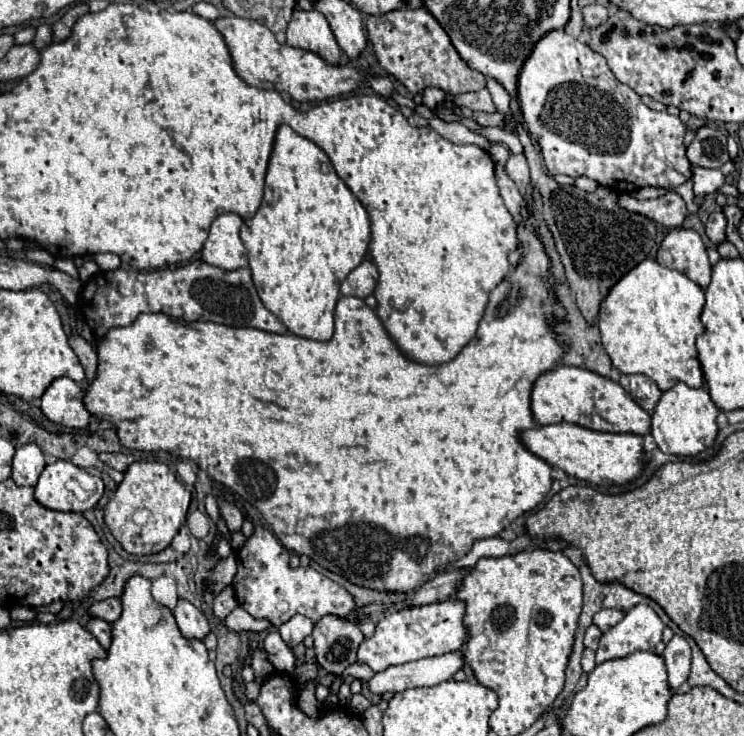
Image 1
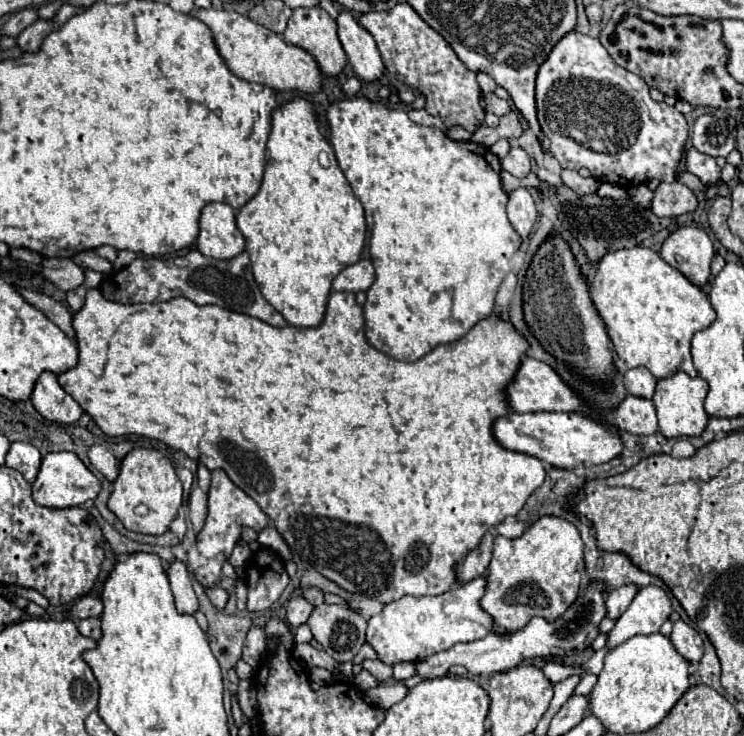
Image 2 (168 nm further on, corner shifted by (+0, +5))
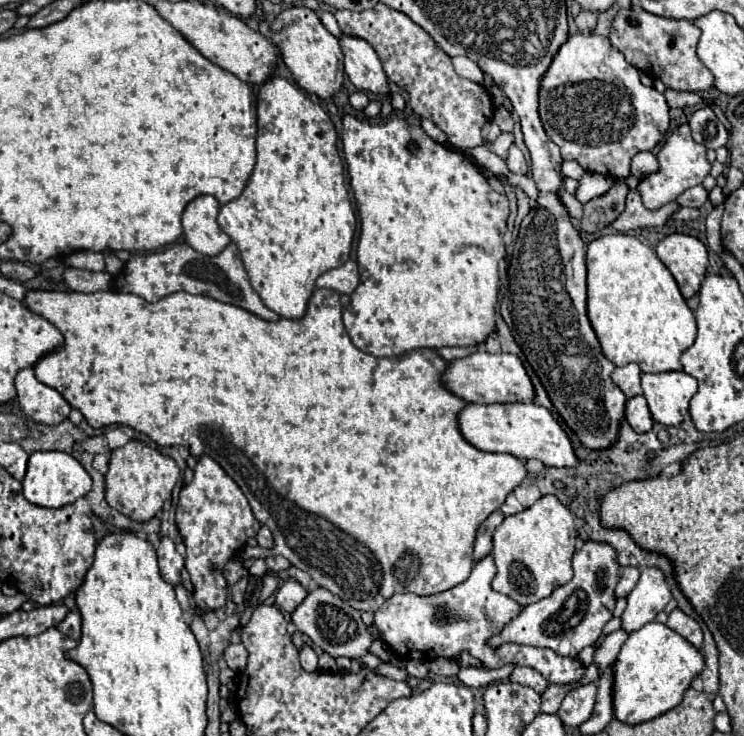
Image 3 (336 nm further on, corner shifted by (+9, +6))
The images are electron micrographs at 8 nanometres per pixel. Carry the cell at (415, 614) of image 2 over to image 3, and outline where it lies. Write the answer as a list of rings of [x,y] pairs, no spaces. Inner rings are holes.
[[[485,556],[481,562],[477,562],[473,566],[471,576],[463,584],[457,584],[455,588],[451,588],[447,592],[433,594],[433,596],[417,596],[411,592],[395,594],[389,600],[385,600],[383,606],[375,612],[375,622],[369,626],[369,634],[373,638],[377,638],[377,634],[379,634],[381,640],[397,656],[405,656],[407,660],[425,658],[429,662],[439,656],[457,658],[457,654],[461,650],[465,650],[465,648],[469,650],[469,646],[471,646],[471,654],[477,656],[487,670],[501,668],[503,664],[513,662],[515,666],[535,668],[537,672],[541,672],[547,678],[547,682],[567,684],[567,682],[581,680],[581,676],[585,674],[585,668],[579,664],[579,660],[563,658],[563,656],[555,654],[553,650],[533,648],[533,646],[517,646],[517,644],[501,646],[501,650],[489,650],[489,646],[485,646],[487,636],[497,634],[497,630],[501,630],[501,626],[505,626],[505,622],[509,622],[511,618],[515,618],[519,614],[517,604],[513,604],[509,598],[491,590],[493,578],[495,578],[493,558]]]

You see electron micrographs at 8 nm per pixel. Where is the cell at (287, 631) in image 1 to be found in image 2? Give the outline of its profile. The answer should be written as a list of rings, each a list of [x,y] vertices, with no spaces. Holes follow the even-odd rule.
[[[302,595],[292,597],[292,599],[288,601],[288,607],[286,607],[286,621],[288,621],[292,627],[298,627],[298,625],[302,625],[302,623],[308,621],[312,609],[314,609],[314,605],[312,605],[308,599],[304,599]]]

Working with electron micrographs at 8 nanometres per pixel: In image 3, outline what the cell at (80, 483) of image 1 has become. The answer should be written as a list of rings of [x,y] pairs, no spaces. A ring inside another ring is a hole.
[[[33,452],[27,462],[27,474],[23,478],[23,496],[37,506],[61,508],[73,504],[77,498],[91,490],[91,476],[85,468],[67,452]]]

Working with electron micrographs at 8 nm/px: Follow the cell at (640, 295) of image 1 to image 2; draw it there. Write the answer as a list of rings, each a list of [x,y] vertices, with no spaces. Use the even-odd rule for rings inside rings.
[[[632,247],[606,253],[592,281],[592,301],[606,325],[616,357],[632,367],[646,367],[656,379],[684,371],[696,377],[690,357],[690,341],[696,331],[706,329],[716,313],[708,297],[692,285],[678,269],[670,267],[656,251]]]

